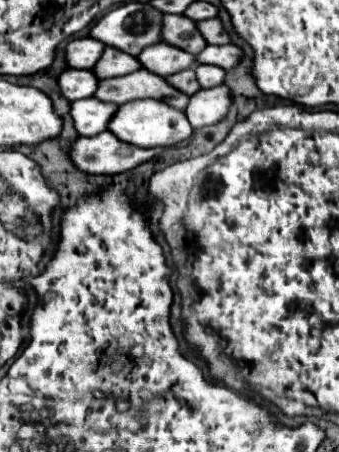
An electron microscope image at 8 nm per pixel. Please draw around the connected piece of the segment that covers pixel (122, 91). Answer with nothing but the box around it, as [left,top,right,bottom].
[93,68,189,110]

